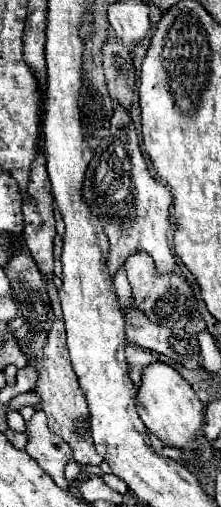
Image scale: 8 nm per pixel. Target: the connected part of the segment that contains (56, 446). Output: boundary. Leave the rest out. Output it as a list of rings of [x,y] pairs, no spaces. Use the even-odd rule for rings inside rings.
[[[36,410],[36,414],[26,422],[28,444],[26,452],[40,464],[40,468],[60,486],[66,488],[64,468],[72,460],[70,446],[46,426],[46,414]]]

